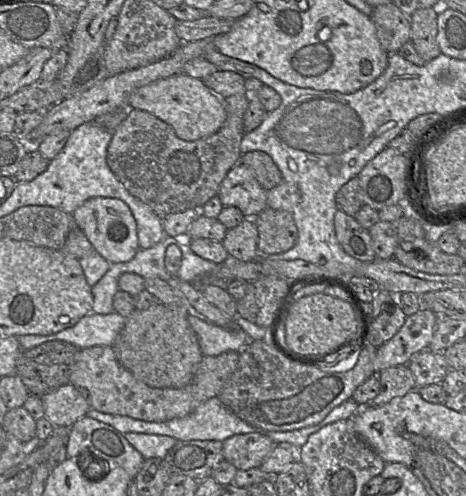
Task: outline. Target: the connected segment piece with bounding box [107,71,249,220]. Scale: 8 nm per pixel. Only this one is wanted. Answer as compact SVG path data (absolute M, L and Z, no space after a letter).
M216 71L202 79L204 84L216 94L226 109L226 120L221 128L211 136L195 141L180 139L174 129L153 114L129 109L127 117L113 131L107 148L107 164L113 174L122 182L128 192L148 205L162 220L170 214L182 212L196 206L203 206L217 196L220 184L226 174L241 159L240 143L245 134L243 118L249 100L243 76L231 71Z

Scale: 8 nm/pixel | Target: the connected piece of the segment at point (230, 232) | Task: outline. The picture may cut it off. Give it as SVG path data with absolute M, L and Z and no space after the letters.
M245 218L237 226L228 229L222 241L229 257L248 262L259 259L261 256L258 251L258 230L253 219Z

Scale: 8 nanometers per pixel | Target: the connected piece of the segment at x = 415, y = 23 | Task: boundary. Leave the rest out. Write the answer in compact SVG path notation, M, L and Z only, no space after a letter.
M418 8L410 17L411 38L417 53L425 62L441 54L437 43L437 13L430 8Z

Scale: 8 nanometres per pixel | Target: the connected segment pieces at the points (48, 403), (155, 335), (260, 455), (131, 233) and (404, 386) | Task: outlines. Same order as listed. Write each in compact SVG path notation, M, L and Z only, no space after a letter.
M68 383L40 396L44 406L44 417L57 430L67 430L91 409L85 392Z
M155 304L148 309L135 309L111 345L119 363L137 379L154 388L181 388L189 384L203 354L198 337L187 320L187 311L180 306Z
M260 433L237 434L222 441L224 459L238 470L260 467L275 446L274 441Z
M92 197L77 207L72 215L93 249L110 263L131 260L139 250L137 225L128 205L117 198Z
M407 365L389 367L379 372L377 378L380 382L379 394L368 405L360 406L381 406L417 390L414 375Z

